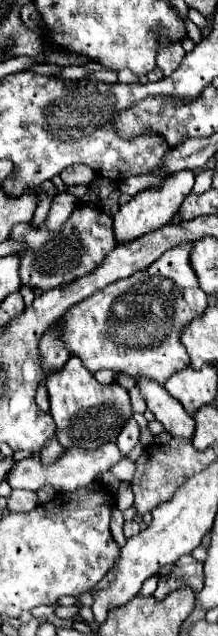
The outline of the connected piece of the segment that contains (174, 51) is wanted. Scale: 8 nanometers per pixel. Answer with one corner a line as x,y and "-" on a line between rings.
172,41
172,43
168,43
168,45
158,49
156,63
164,71
164,77
172,75
172,71
178,69
178,65
182,61
182,55
184,55
184,51
182,51
182,43
180,41

